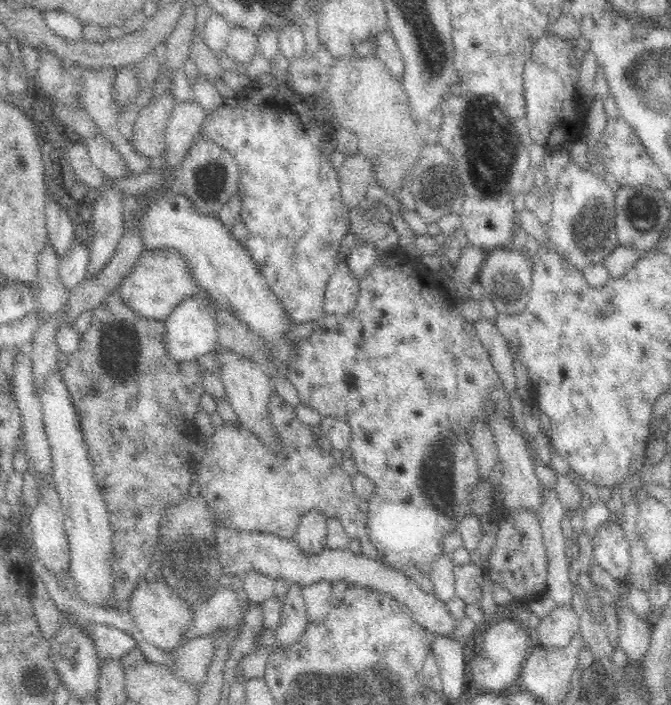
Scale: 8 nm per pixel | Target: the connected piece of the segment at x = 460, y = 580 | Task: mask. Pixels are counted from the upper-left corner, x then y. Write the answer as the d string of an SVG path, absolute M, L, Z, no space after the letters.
M452 559L452 569L454 569L455 596L465 604L478 603L481 598L480 586L486 578L479 564L471 562L460 564Z

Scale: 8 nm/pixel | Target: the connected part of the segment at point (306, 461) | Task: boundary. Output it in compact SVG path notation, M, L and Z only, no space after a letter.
M272 388L267 407L269 420L277 432L277 444L274 447L266 445L258 435L243 428L242 424L223 424L216 427L215 432L208 435L206 452L202 462L195 464L198 468L198 480L195 493L202 495L207 505L219 520L231 524L239 530L260 531L278 536L283 540L296 538L296 531L304 513L322 511L326 520L336 519L346 531L349 540L360 543L361 555L365 558L383 563L384 557L378 553L376 545L370 541L368 534L368 504L356 496L353 488L353 477L342 470L338 455L330 455L317 444L317 437L309 426L303 424L297 417L295 408L282 399Z

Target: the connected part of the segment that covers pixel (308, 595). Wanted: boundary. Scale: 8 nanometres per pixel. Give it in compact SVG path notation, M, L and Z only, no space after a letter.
M320 581L300 590L302 601L304 601L304 611L309 624L318 624L324 620L332 604L330 590L332 585L328 581Z

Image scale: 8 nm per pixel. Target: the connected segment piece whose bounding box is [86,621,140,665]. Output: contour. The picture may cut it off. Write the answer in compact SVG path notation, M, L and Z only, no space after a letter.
M87 621L86 625L94 639L100 665L108 658L121 660L134 650L140 649L132 634L128 633L127 630L123 631L110 625L91 623L90 621Z

